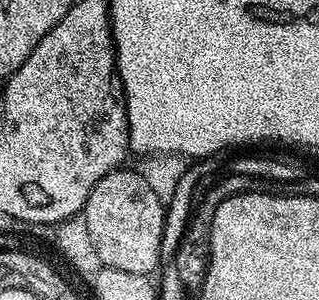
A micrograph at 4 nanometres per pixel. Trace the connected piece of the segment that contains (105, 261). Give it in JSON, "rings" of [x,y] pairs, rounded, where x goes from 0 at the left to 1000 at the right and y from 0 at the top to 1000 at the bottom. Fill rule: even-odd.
{"rings":[[[382,557],[323,583],[273,663],[260,720],[285,823],[304,817],[295,853],[320,887],[370,893],[411,917],[492,910],[502,887],[502,817],[524,773],[524,683],[473,630],[461,597],[426,560]],[[392,630],[417,630],[417,697],[392,697]]]}

